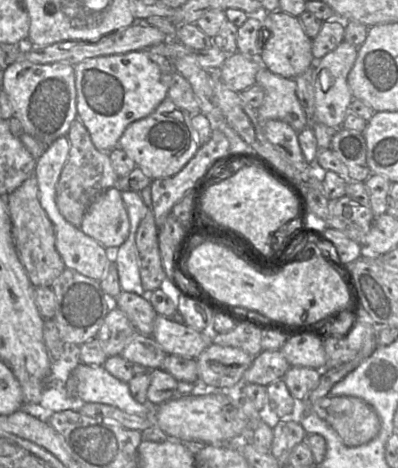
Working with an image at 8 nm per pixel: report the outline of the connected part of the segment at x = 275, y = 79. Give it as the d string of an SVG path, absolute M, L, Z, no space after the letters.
M262 67L256 75L256 84L260 85L264 89L265 93L263 102L257 109L262 131L263 123L270 119L284 121L288 123L296 132L300 132L308 126L308 118L296 94L295 79L276 75L267 68Z

